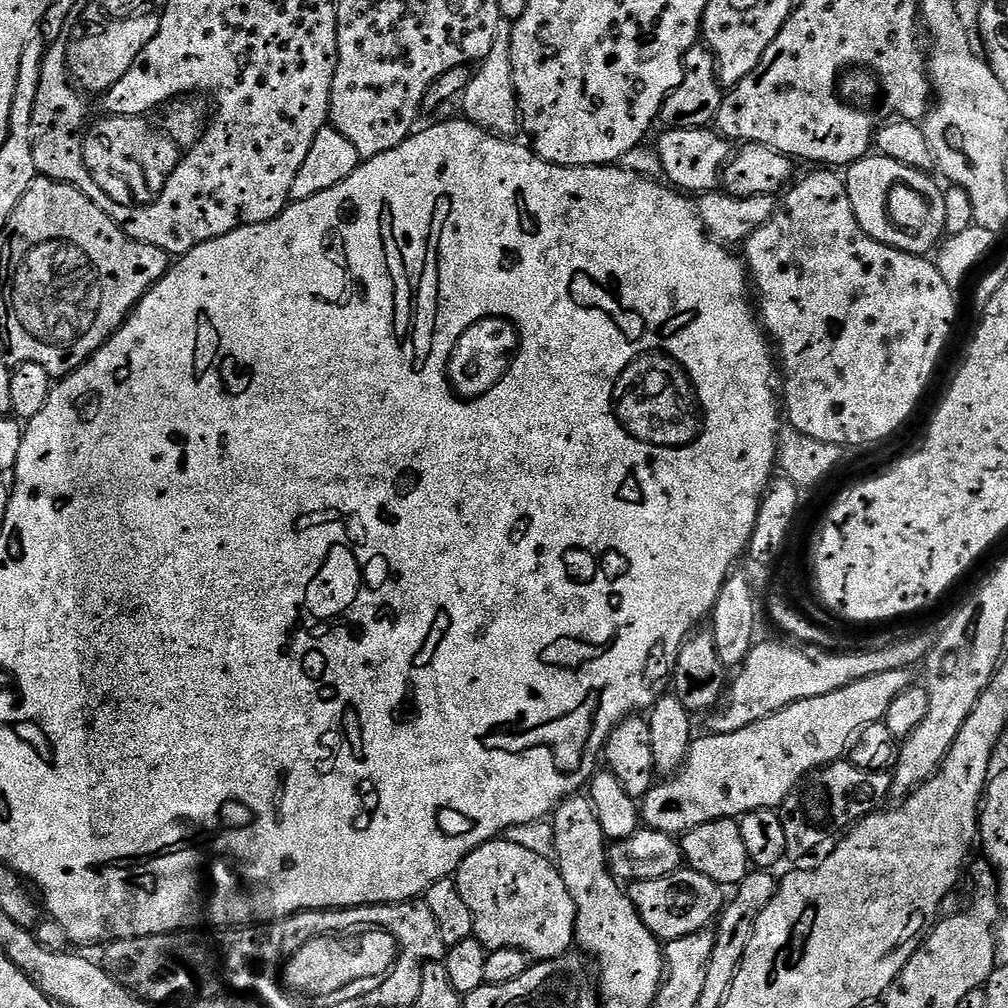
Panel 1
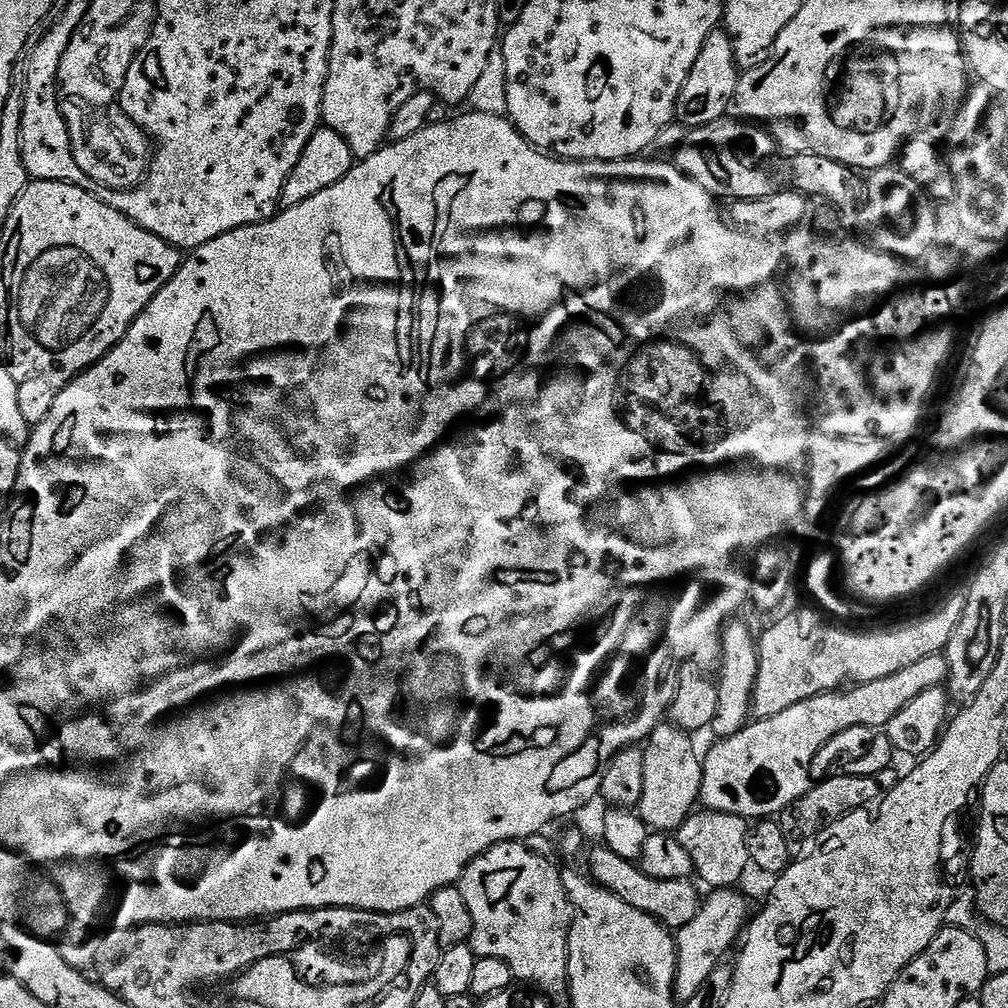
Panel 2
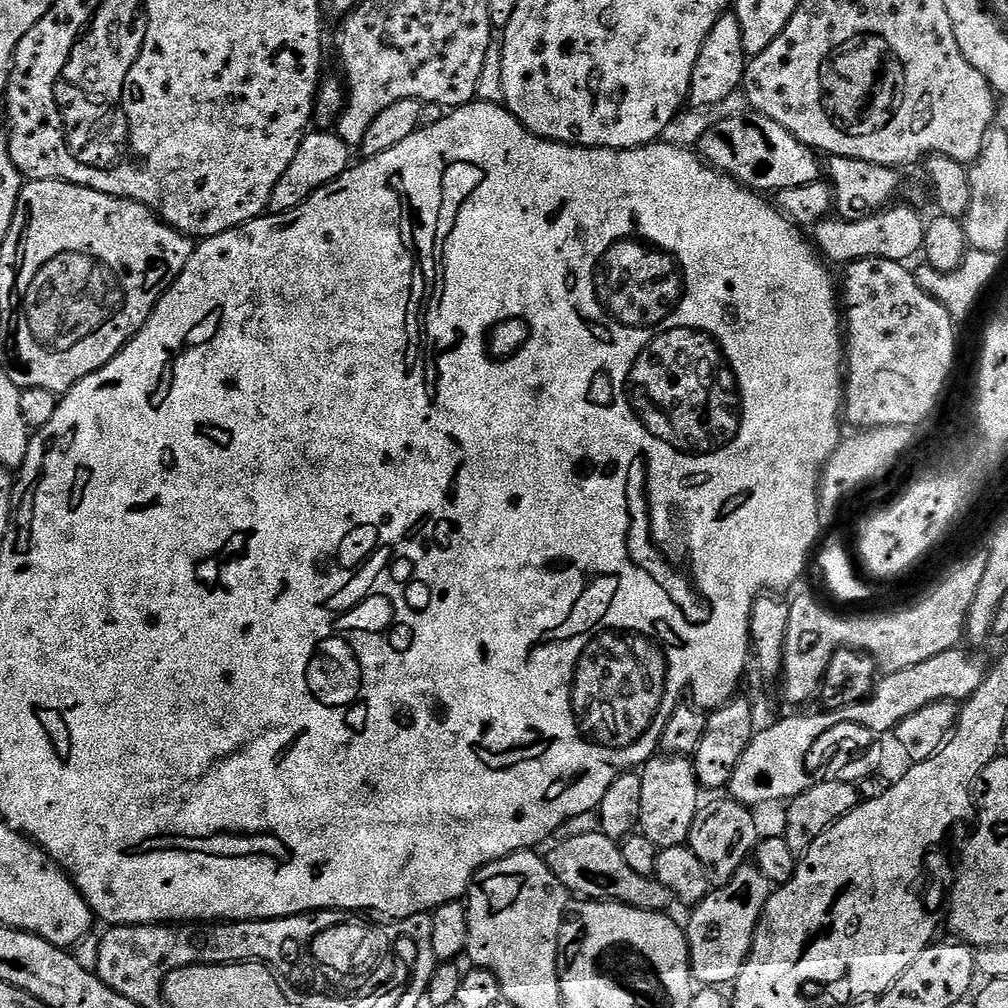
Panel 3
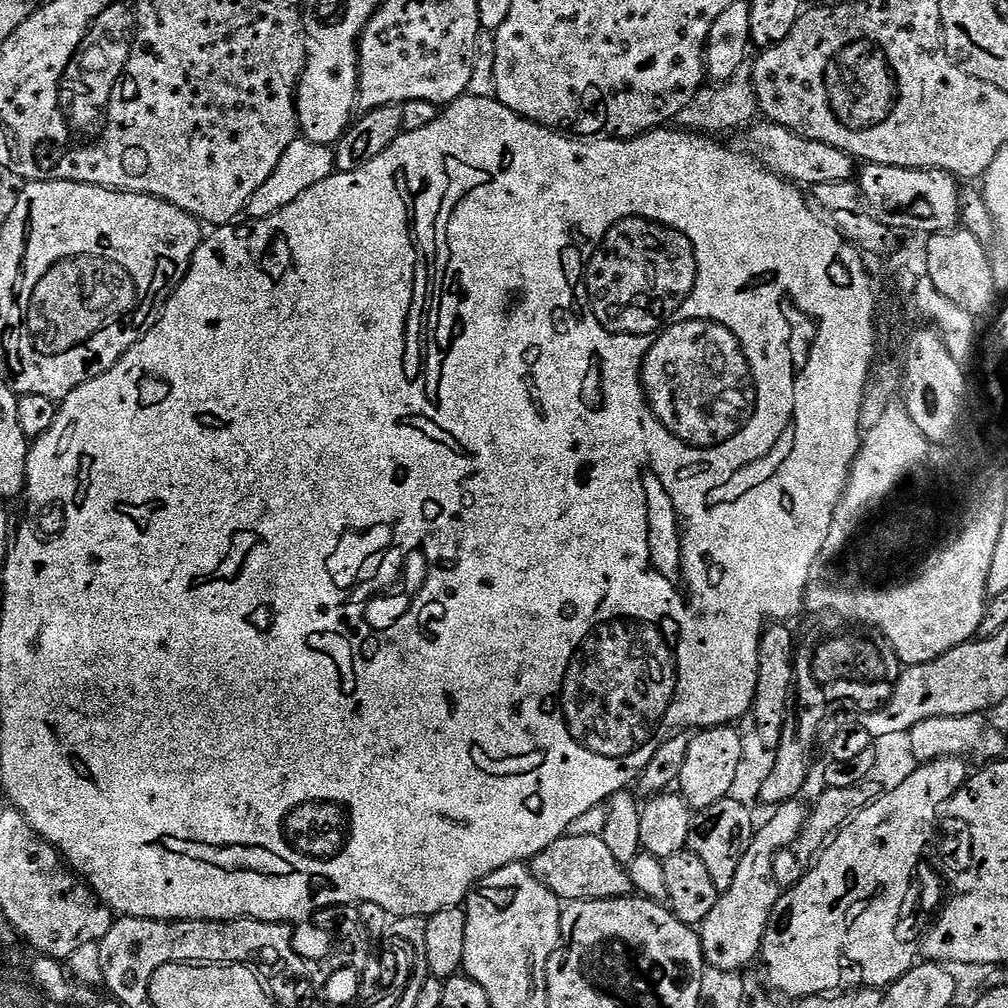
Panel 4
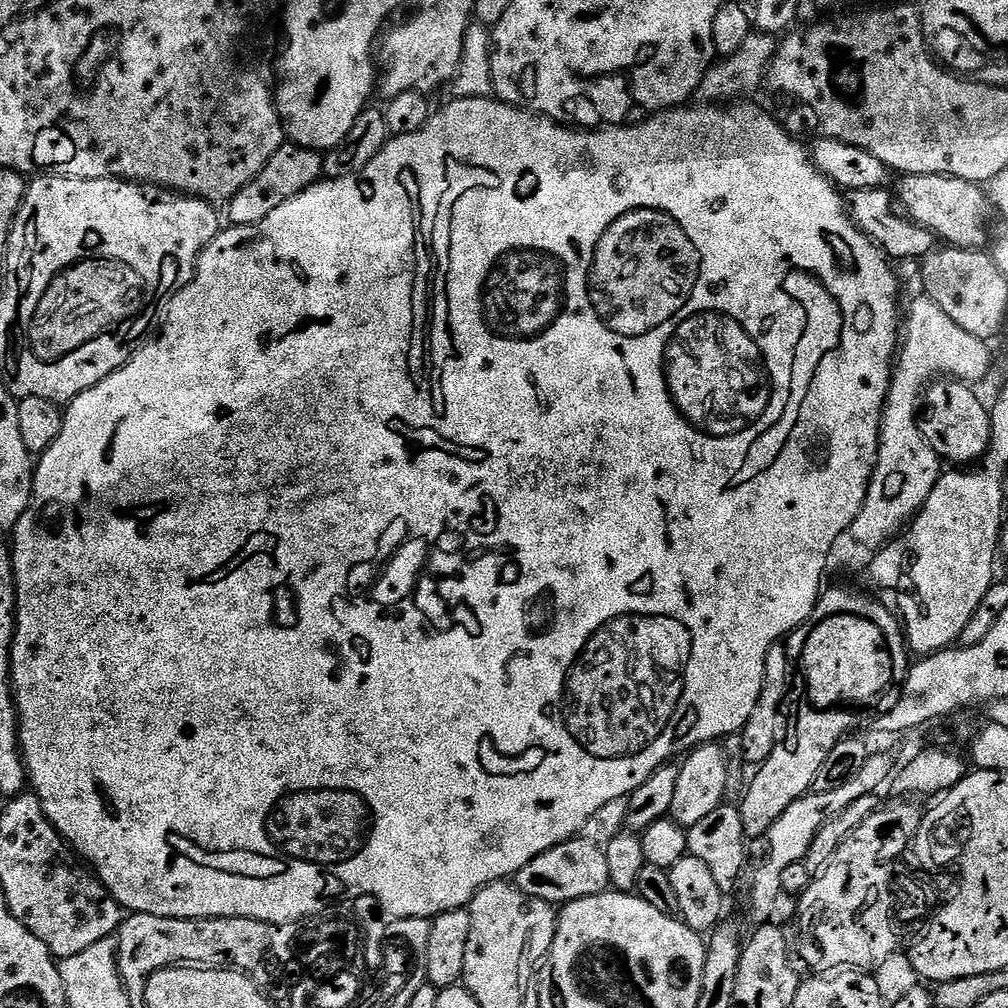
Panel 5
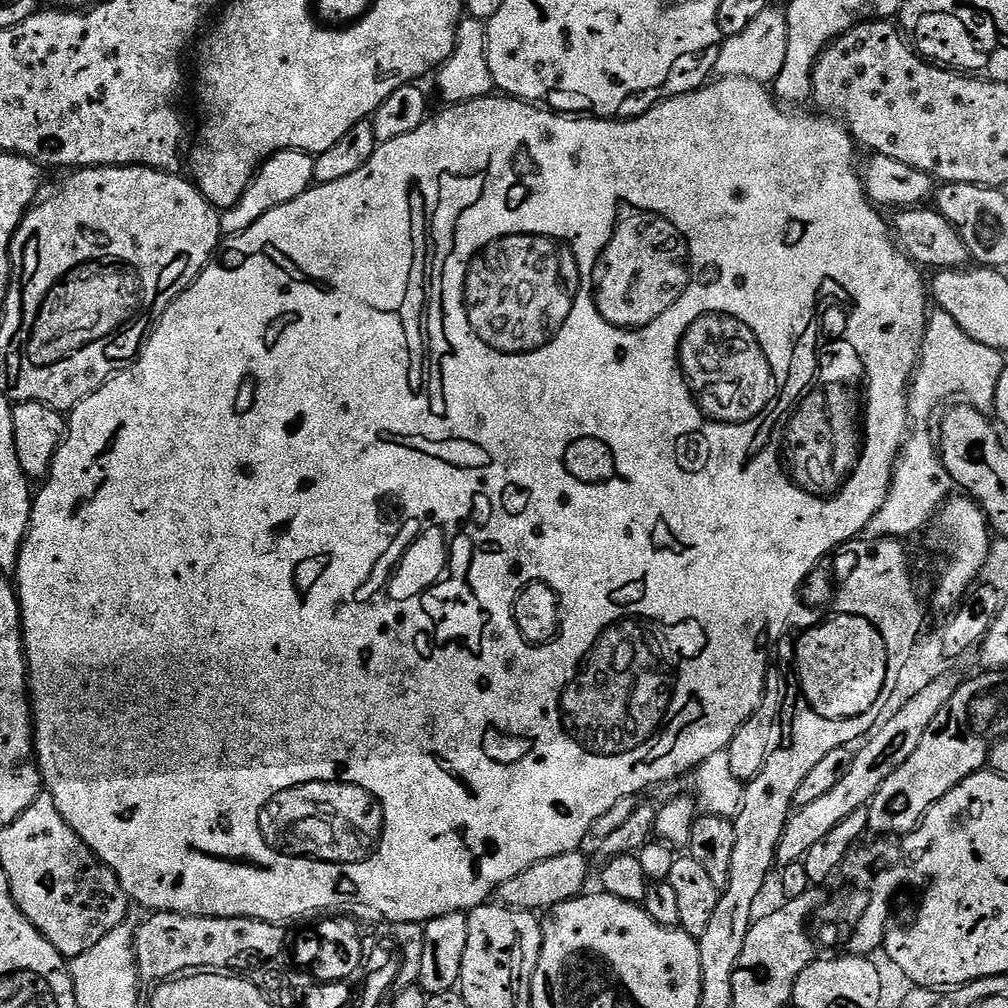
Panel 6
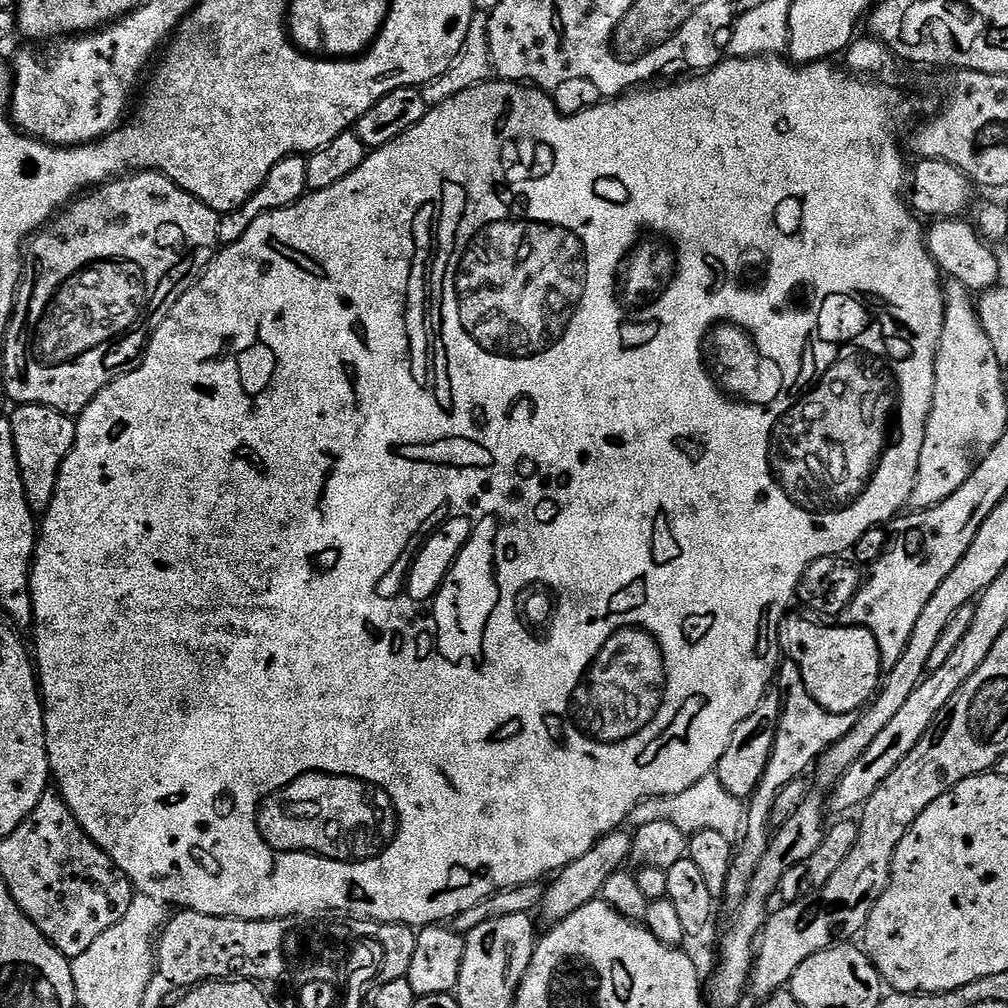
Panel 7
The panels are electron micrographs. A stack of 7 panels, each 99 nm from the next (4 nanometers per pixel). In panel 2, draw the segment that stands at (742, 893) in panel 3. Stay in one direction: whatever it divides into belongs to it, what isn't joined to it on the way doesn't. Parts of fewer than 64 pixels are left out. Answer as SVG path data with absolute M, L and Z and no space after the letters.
M735 887L717 888L703 897L698 914L675 933L676 942L676 998L685 1002L692 998L716 967L723 965L724 955L737 947L749 923L748 900Z

